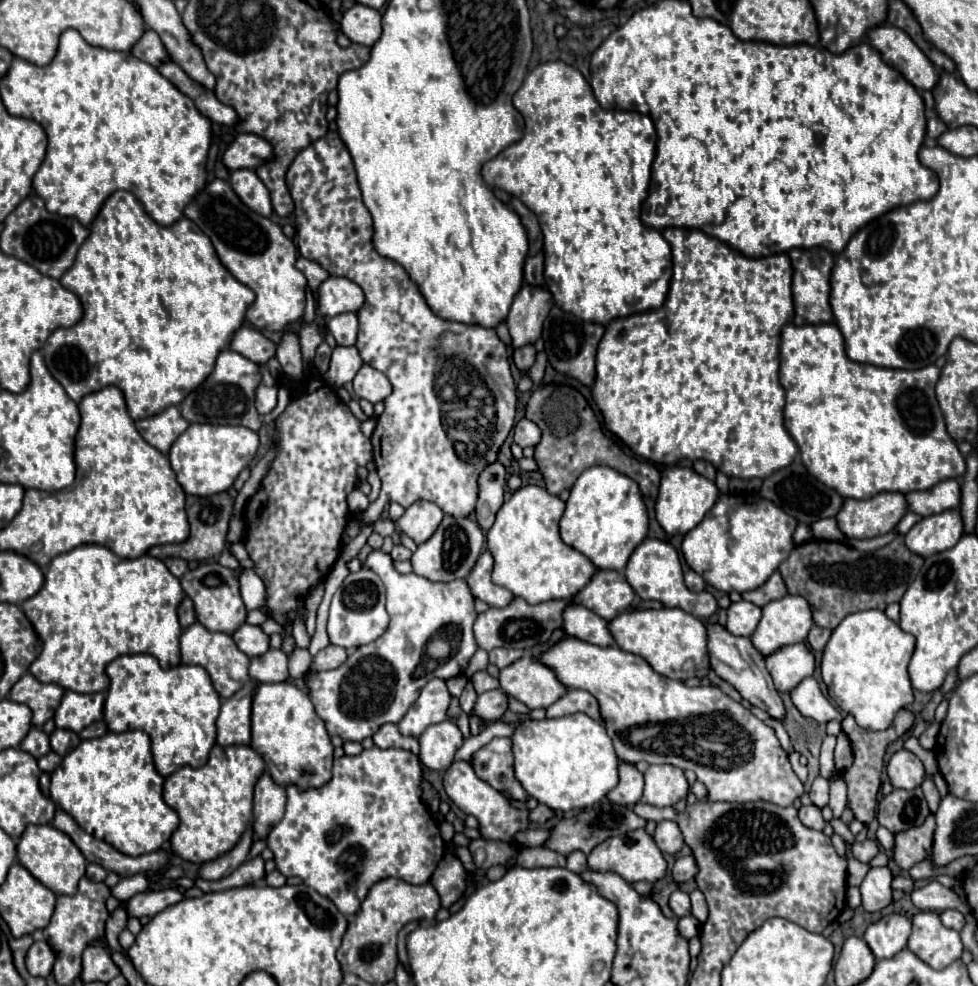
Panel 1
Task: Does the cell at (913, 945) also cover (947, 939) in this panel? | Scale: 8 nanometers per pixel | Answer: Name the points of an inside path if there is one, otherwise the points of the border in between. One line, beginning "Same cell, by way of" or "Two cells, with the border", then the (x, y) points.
Same cell, by way of (916, 942), (934, 945)

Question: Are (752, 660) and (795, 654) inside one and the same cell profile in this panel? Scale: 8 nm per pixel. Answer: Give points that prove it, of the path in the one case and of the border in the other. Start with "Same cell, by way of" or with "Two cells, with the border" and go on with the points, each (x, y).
Two cells, with the border (766, 657), (765, 662), (767, 670), (769, 671), (771, 678), (773, 679), (775, 688), (780, 693)

